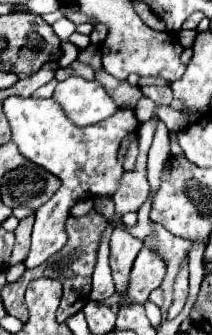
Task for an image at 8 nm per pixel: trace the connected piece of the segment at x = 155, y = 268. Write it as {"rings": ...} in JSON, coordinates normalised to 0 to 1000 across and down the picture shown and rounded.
{"rings":[[[665,740],[646,758],[646,788],[618,806],[608,866],[590,878],[547,869],[505,896],[448,904],[495,907],[514,916],[599,904],[675,907],[675,901],[693,901],[693,884],[712,878],[712,866],[759,854],[769,830],[778,830],[778,782],[722,746]]]}

